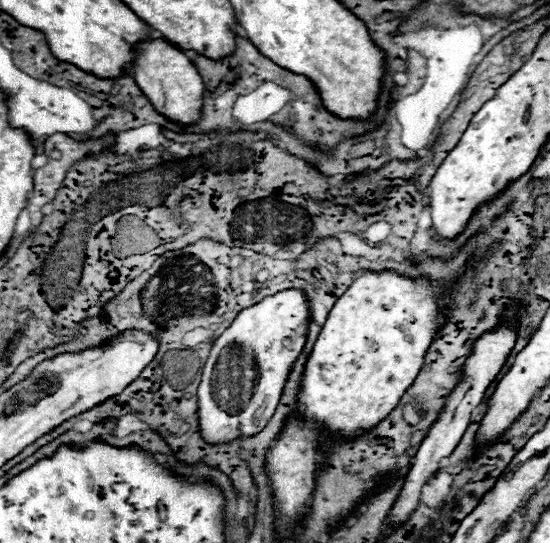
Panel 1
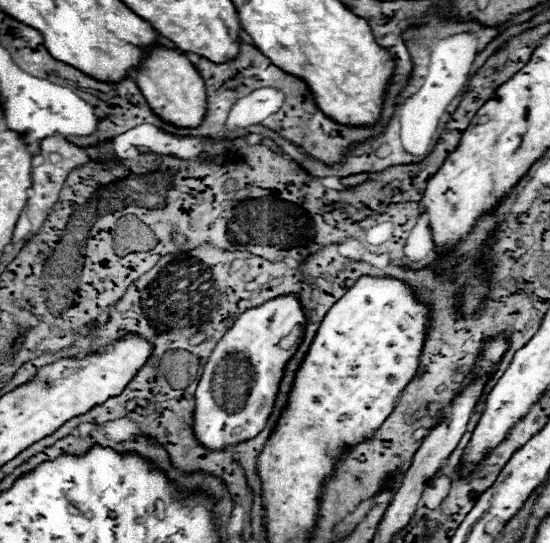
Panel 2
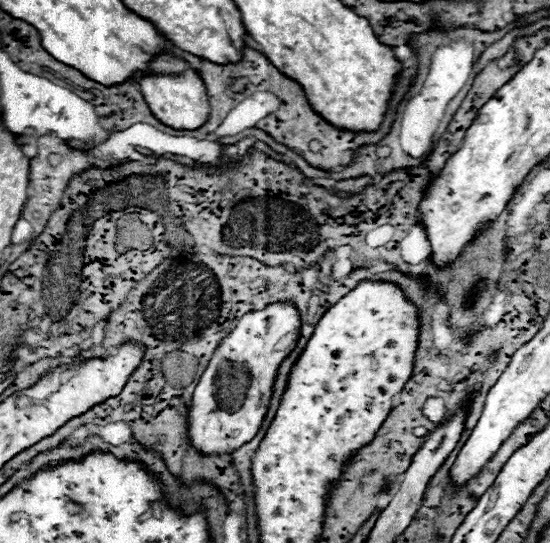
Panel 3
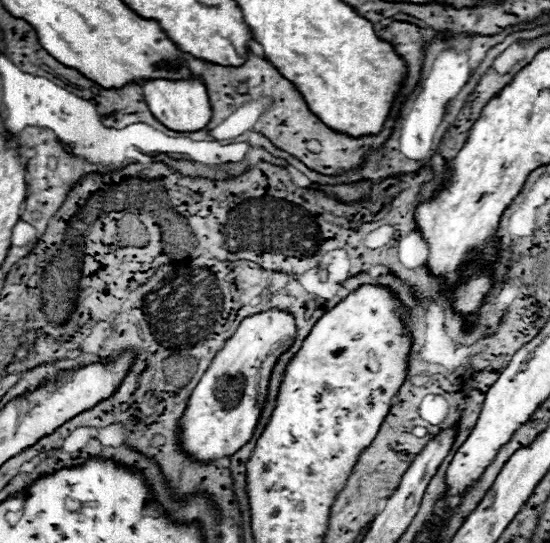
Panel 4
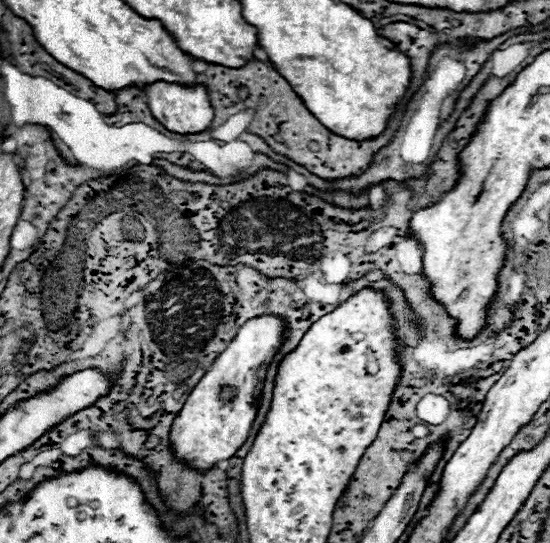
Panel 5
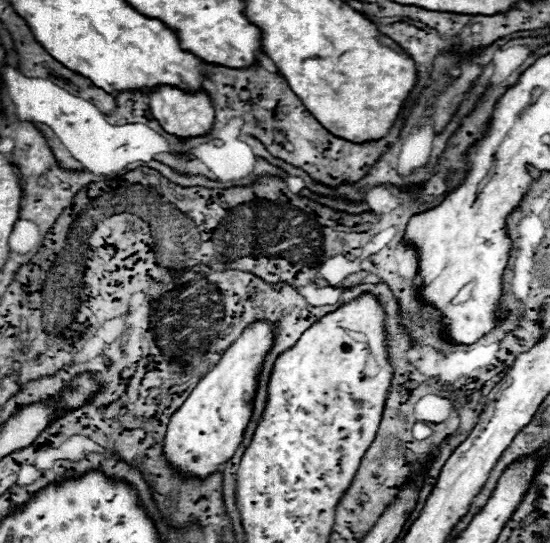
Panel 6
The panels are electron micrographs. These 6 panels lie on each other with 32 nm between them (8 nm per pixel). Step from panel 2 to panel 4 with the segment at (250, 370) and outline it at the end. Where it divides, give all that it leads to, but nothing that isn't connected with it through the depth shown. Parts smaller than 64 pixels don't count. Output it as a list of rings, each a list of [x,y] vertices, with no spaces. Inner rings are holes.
[[[278,310],[248,316],[238,326],[236,334],[226,340],[224,348],[216,354],[188,398],[186,410],[178,422],[178,440],[184,454],[206,464],[232,456],[252,438],[254,426],[266,402],[272,366],[276,364],[278,356],[290,346],[294,332],[294,318]]]

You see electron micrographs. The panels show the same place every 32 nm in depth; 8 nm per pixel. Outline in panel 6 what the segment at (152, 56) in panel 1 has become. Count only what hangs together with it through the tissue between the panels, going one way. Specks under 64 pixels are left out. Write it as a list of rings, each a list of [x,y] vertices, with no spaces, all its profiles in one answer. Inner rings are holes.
[[[164,86],[148,92],[148,106],[160,126],[180,140],[204,136],[214,126],[214,106],[204,92],[186,94]]]

